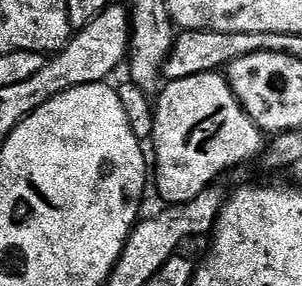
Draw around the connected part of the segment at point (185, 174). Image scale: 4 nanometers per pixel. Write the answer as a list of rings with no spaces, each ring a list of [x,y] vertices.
[[[209,71],[196,77],[171,79],[161,88],[154,103],[154,155],[152,151],[152,183],[158,186],[158,195],[166,205],[187,203],[215,182],[217,175],[229,167],[238,167],[245,159],[259,154],[264,147],[264,132],[244,113],[240,101],[232,93],[225,74]]]

